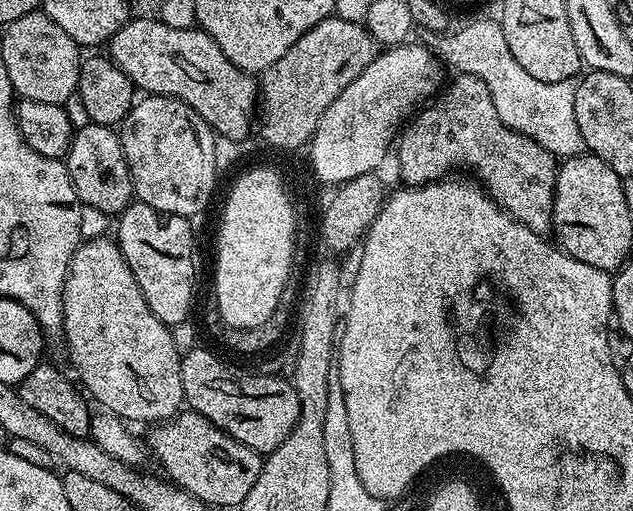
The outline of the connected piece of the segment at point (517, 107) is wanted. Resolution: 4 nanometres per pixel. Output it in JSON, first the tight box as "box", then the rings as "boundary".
{"box":[442,19,584,160],"boundary":[[[475,19],[460,31],[453,31],[443,43],[442,62],[450,70],[452,67],[452,72],[481,77],[481,81],[485,81],[485,89],[489,89],[489,97],[493,97],[493,109],[497,109],[497,117],[501,117],[506,127],[537,141],[537,145],[549,149],[549,153],[560,160],[584,154],[581,129],[577,129],[577,113],[573,109],[575,83],[572,80],[550,83],[537,81],[537,77],[525,73],[525,69],[517,65],[517,57],[509,53],[502,22]]]}

